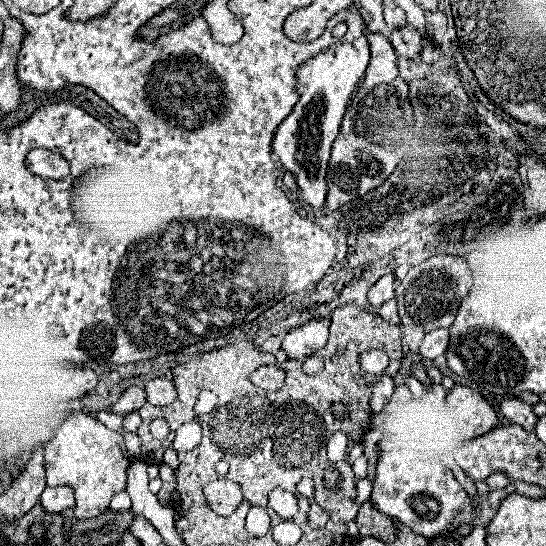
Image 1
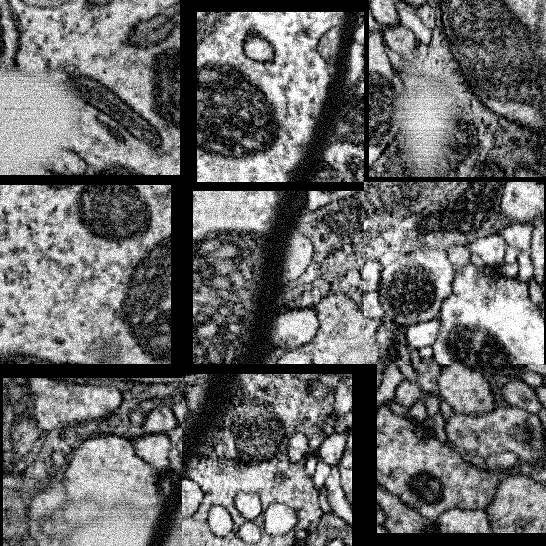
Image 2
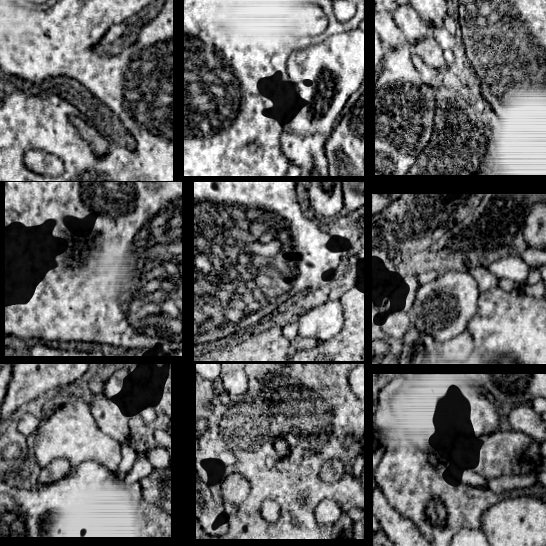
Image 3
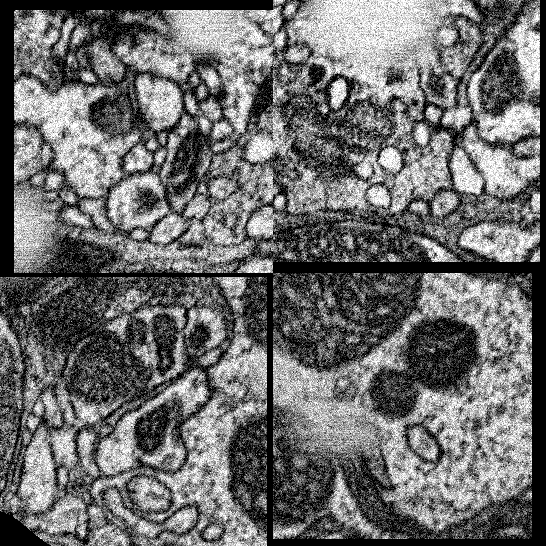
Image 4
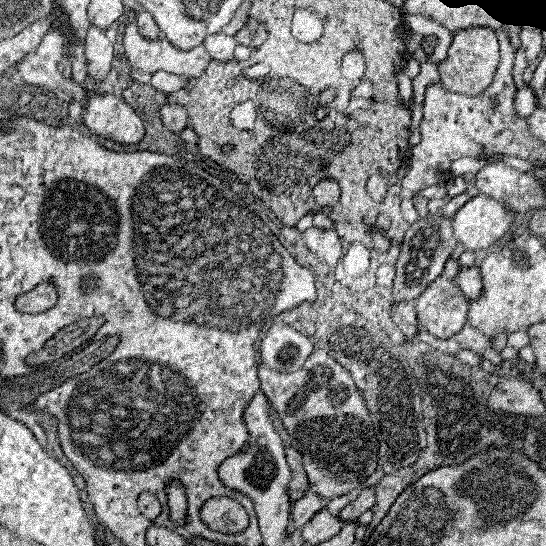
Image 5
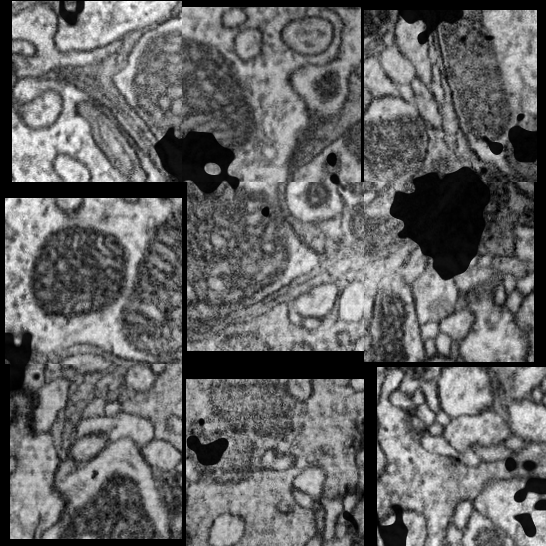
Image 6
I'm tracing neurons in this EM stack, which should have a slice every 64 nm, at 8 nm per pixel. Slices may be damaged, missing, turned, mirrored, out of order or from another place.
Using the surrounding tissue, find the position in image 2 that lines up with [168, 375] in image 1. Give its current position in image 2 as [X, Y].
[189, 396]

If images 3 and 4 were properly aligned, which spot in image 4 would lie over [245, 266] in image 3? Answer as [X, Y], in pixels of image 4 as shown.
[295, 283]

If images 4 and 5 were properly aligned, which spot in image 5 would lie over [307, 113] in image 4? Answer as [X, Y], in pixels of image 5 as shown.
[337, 134]

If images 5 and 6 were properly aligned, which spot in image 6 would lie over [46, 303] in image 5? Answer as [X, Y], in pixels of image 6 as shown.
[81, 169]

